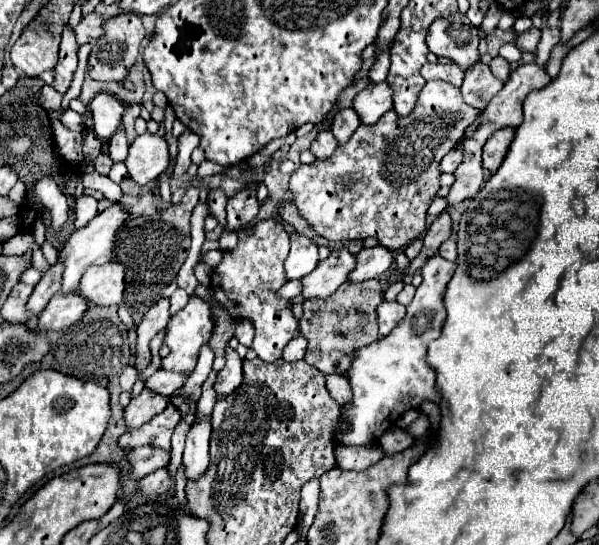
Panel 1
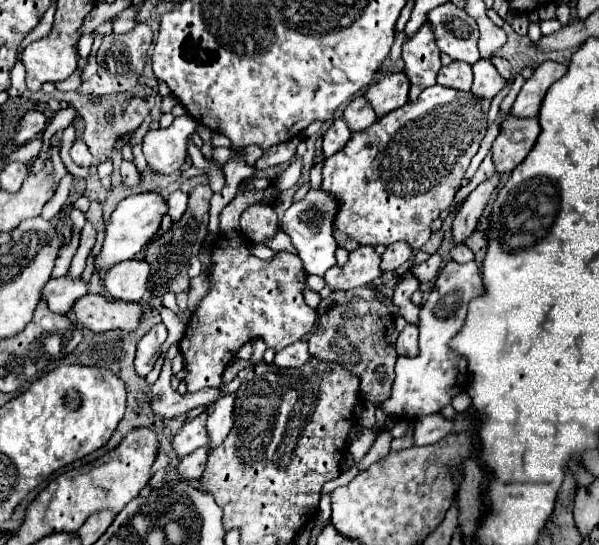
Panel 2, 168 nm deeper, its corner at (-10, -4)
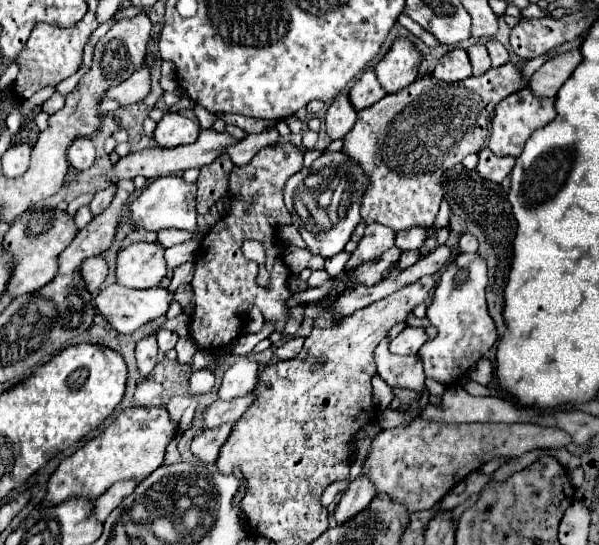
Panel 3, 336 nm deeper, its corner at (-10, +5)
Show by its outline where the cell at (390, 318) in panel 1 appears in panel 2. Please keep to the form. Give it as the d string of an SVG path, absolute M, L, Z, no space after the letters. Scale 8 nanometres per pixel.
M408 323L396 341L398 355L416 355L418 353L418 325Z

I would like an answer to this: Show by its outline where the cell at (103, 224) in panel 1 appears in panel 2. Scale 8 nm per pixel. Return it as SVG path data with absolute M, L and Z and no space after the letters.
M156 193L130 195L124 201L120 201L116 211L112 213L110 221L106 223L104 245L102 245L102 251L98 253L98 257L92 263L94 269L104 271L104 269L110 269L116 263L122 263L122 261L128 261L128 259L136 257L144 249L144 245L156 235L156 231L160 227L160 221L162 221L162 215L166 211L168 211L166 201Z

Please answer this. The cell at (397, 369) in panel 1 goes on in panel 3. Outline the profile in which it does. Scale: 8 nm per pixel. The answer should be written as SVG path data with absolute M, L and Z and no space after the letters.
M458 254L446 266L436 286L434 300L428 306L428 318L438 328L438 336L426 342L418 352L428 378L448 386L468 372L468 368L492 348L496 340L496 326L486 310L486 284L488 272L480 254Z

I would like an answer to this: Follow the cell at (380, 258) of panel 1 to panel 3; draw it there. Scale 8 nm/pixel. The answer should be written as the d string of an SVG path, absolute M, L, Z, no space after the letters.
M410 228L410 230L402 230L396 236L396 246L400 250L418 250L422 246L422 242L426 240L428 230L426 228Z

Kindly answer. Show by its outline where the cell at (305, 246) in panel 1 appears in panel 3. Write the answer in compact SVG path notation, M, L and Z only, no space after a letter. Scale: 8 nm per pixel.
M342 150L322 154L308 168L302 168L288 178L284 184L284 204L290 210L292 224L300 230L312 254L330 258L344 250L354 228L362 220L360 206L368 186L370 176Z

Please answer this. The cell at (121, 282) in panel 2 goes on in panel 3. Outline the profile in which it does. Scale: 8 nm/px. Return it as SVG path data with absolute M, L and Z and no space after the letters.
M136 242L120 250L116 260L118 284L126 288L154 288L166 276L164 248L158 242Z

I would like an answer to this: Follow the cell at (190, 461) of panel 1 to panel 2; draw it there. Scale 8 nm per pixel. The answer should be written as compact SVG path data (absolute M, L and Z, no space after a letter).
M224 395L216 403L208 407L208 423L206 423L206 433L208 433L208 453L214 451L224 437L228 435L232 427L232 413L234 413L234 395Z

